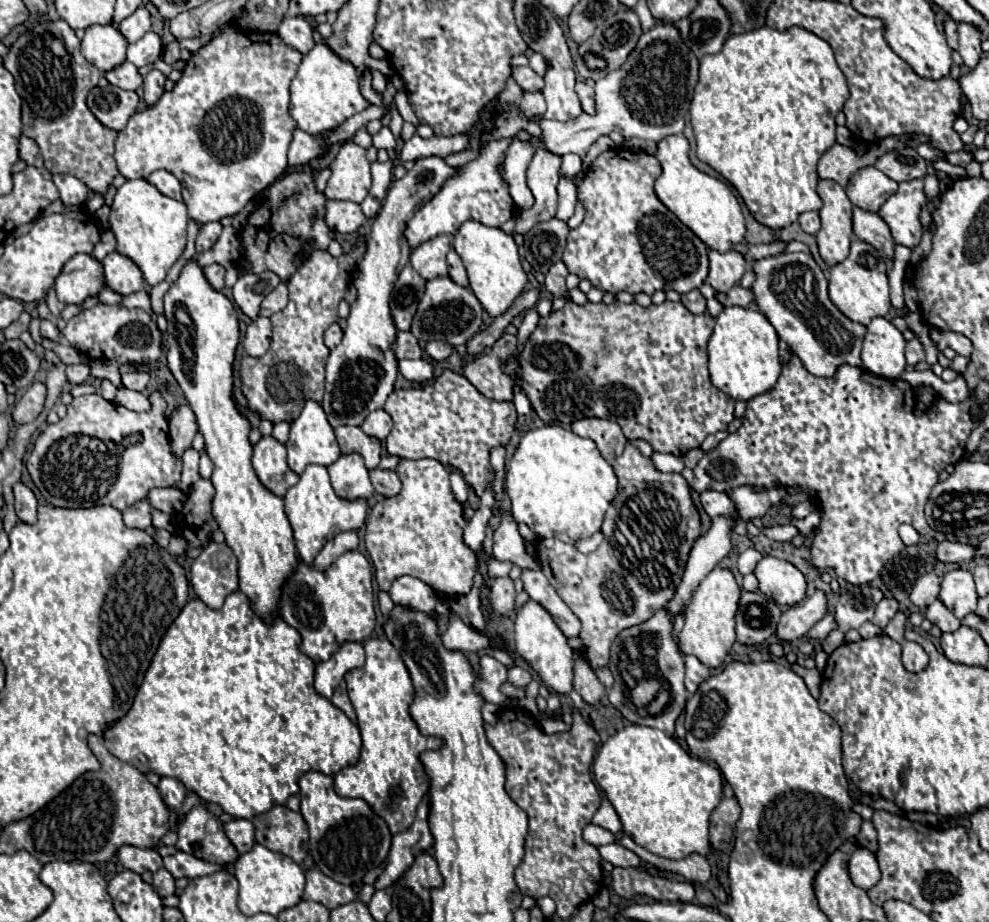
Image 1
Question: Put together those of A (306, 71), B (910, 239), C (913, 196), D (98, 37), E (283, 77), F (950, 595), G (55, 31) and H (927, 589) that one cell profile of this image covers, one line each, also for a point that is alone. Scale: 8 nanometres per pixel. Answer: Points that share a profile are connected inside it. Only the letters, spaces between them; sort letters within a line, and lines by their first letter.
A
B C
D
E
F
G
H

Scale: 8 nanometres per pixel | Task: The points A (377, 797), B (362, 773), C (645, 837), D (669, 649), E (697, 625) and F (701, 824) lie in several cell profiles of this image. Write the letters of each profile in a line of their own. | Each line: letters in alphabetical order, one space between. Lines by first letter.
A B
C F
D
E

